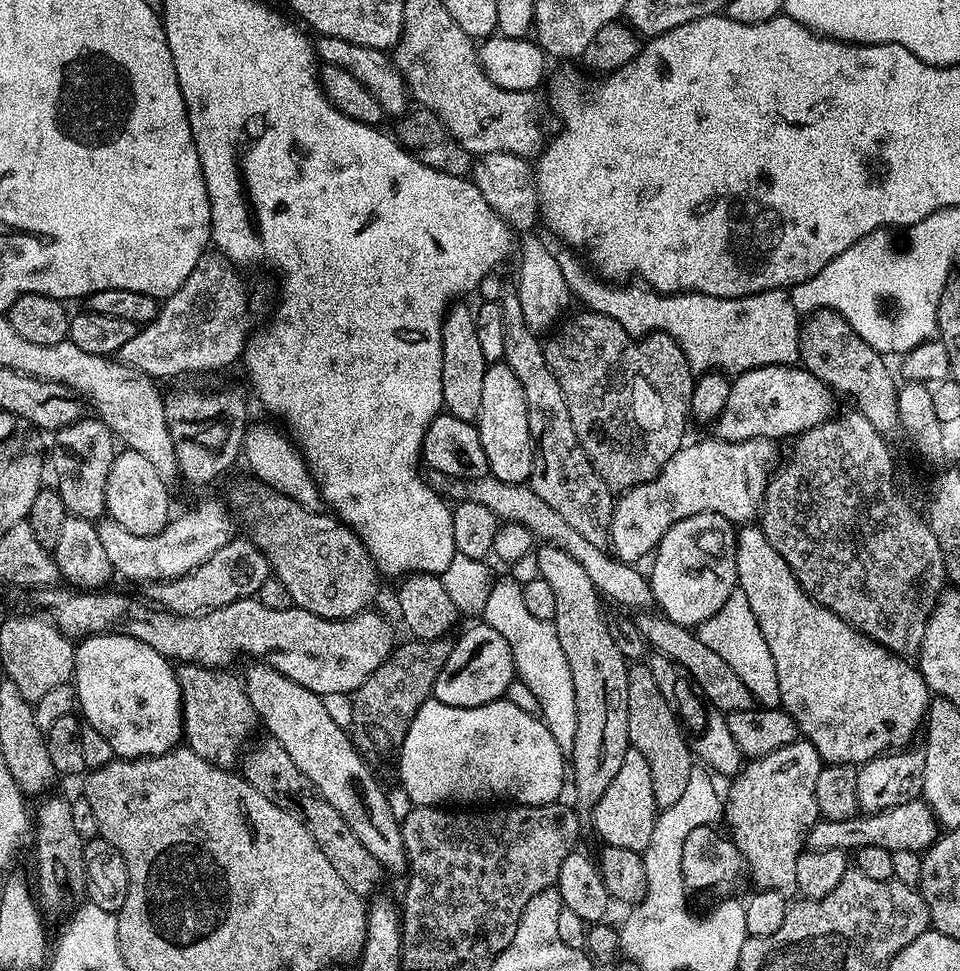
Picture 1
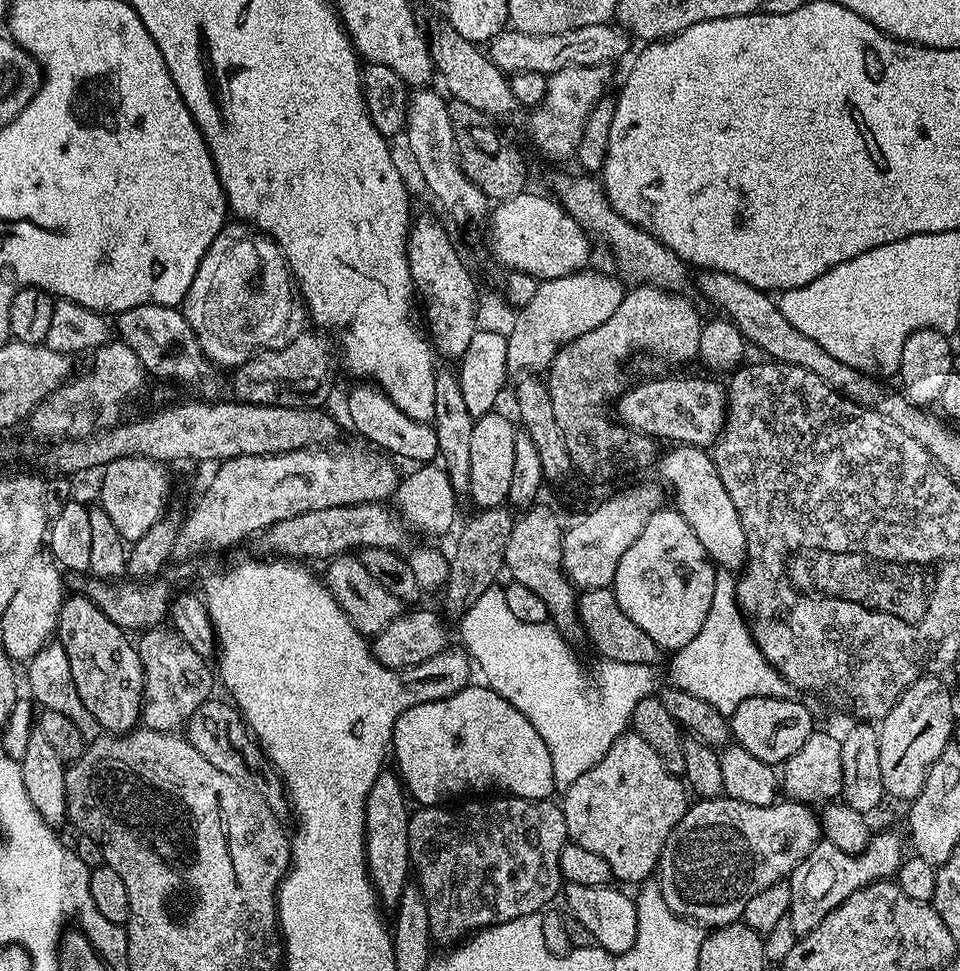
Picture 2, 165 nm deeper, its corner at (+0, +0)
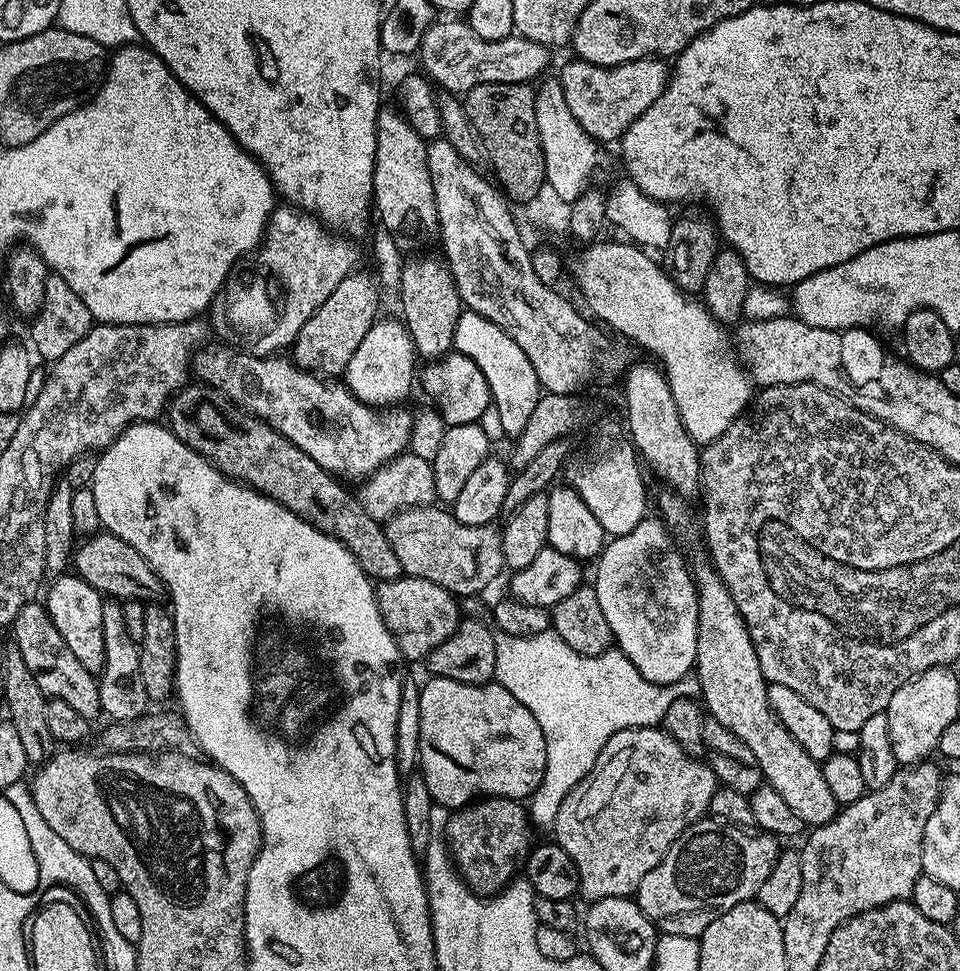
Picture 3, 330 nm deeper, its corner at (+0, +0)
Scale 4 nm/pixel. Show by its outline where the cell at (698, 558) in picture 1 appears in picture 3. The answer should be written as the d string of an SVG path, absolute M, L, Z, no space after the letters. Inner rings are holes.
M646 518L642 522L638 522L638 526L634 526L634 530L630 530L630 534L611 537L605 543L594 564L594 567L596 567L594 587L598 598L598 606L602 606L602 614L606 617L606 622L612 631L615 647L624 653L625 658L636 667L638 674L642 674L642 678L646 678L646 682L654 682L655 684L676 684L683 676L689 675L696 666L696 647L698 646L698 594L696 593L696 581L692 579L689 561L686 556L684 560L679 546L672 541L671 535L673 536L673 533L663 520Z

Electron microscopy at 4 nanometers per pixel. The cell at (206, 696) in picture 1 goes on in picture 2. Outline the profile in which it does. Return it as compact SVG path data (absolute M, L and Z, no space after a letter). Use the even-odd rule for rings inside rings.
M168 626L149 628L138 640L140 661L144 667L144 702L142 705L143 727L159 732L176 732L187 725L188 719L198 710L202 702L206 702L213 695L212 680L214 684L214 672L208 669L209 661L193 650L190 642L186 642Z

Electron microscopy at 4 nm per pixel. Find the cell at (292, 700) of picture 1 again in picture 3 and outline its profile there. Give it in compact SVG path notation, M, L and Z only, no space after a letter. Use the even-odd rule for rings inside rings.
M101 530L95 534L85 535L75 545L70 564L75 575L85 580L95 592L100 593L101 597L119 602L125 600L160 602L165 599L164 584L150 566L150 562L146 562L146 558L142 558L142 554L138 554L138 550L130 546L130 542L122 542L122 538L118 538L113 532Z

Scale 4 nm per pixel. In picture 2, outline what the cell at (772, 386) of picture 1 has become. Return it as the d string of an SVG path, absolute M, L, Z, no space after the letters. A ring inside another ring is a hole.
M668 376L665 380L634 384L615 401L615 415L619 423L633 432L642 432L661 441L672 440L668 442L676 446L689 444L692 448L711 449L724 431L728 393L725 385L716 381L719 379L708 379L712 380L703 380L700 376Z

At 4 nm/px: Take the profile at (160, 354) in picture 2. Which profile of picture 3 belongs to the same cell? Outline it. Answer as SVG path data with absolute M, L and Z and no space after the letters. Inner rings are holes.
M205 346L193 356L190 368L195 379L218 390L251 416L262 418L270 426L274 426L274 430L290 438L290 442L294 442L298 450L310 454L310 458L314 458L318 466L337 477L345 481L352 480L355 476L367 478L411 445L413 413L407 412L404 406L392 406L384 411L371 408L350 391L347 383L329 382L315 372L308 372L284 354L252 356L256 354L248 350L231 346L219 347Z

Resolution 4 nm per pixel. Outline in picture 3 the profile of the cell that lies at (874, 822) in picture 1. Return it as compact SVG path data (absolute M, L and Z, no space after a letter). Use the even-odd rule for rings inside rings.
M715 818L697 820L666 850L662 862L642 878L635 902L663 935L698 938L730 906L755 897L782 851L776 844L777 837L771 834L757 834Z

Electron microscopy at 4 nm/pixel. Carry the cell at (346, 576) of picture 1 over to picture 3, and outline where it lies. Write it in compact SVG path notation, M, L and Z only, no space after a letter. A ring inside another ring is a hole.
M402 574L396 580L383 581L376 588L376 601L386 626L396 637L400 655L405 661L423 661L430 650L434 650L434 646L442 646L442 642L455 634L462 619L461 601L442 586L426 582L426 578Z

